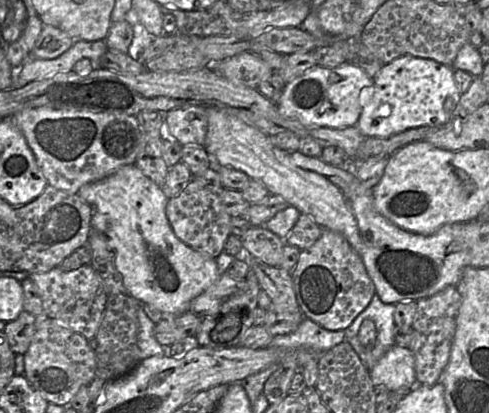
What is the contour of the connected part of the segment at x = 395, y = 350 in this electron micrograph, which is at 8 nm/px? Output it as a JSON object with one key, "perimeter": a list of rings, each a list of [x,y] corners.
{"perimeter":[[[392,346],[369,369],[374,386],[384,385],[390,392],[410,391],[417,384],[415,358],[410,348]]]}

